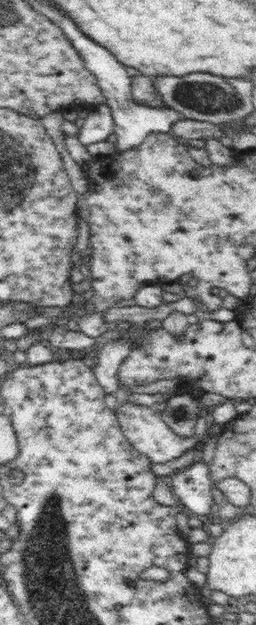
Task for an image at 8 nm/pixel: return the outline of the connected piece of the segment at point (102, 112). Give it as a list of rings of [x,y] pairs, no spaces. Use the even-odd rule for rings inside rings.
[[[104,103],[87,115],[75,137],[82,145],[87,146],[108,139],[113,131],[113,117],[110,108]]]

